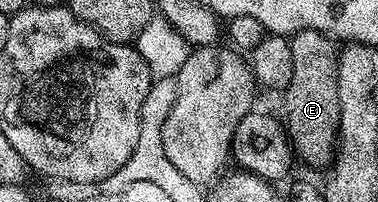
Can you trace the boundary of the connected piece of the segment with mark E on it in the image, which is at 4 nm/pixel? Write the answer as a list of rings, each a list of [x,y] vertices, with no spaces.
[[[299,30],[291,35],[290,52],[294,55],[294,76],[290,76],[290,84],[282,91],[284,98],[284,114],[282,122],[288,131],[295,155],[304,160],[308,166],[327,167],[331,163],[340,131],[340,101],[338,100],[338,46],[331,38],[327,38],[317,30]]]

